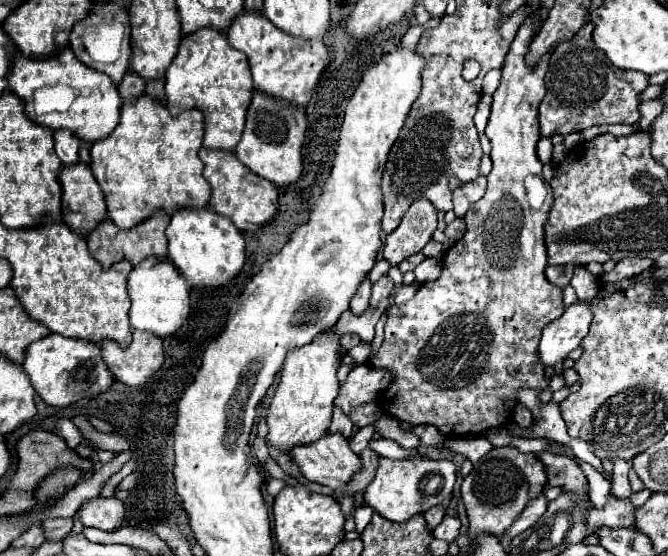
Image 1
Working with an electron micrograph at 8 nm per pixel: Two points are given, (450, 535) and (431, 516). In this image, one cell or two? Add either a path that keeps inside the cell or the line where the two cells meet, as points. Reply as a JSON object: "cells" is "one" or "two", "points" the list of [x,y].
{"cells":"two","points":[[432,532],[441,524],[441,521],[443,521],[445,515],[448,513]]}

